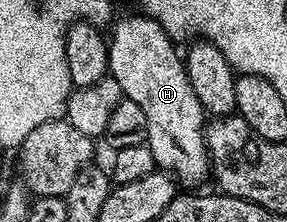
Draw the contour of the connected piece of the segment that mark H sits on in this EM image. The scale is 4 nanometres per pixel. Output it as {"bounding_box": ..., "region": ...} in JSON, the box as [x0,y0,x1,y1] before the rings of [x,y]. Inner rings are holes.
{"bounding_box":[108,16,210,185],"region":[[[124,16],[112,28],[112,36],[108,40],[108,70],[122,86],[125,97],[130,102],[138,102],[138,106],[146,114],[147,146],[150,154],[154,154],[157,169],[167,172],[181,185],[200,184],[210,176],[208,158],[208,137],[206,135],[206,113],[202,102],[198,102],[198,94],[194,94],[194,86],[190,86],[190,78],[183,55],[176,53],[177,45],[158,21],[150,17]]]}

